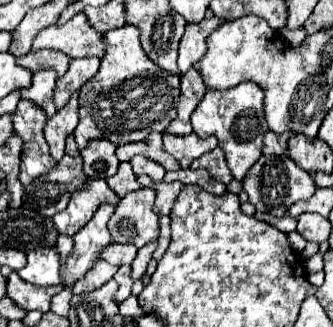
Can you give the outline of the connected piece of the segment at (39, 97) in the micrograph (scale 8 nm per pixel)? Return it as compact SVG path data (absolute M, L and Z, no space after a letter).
M40 70L38 74L34 74L32 84L22 90L22 98L32 100L34 104L42 106L48 116L54 116L56 114L56 106L54 106L56 78L58 74L54 74L54 70Z

